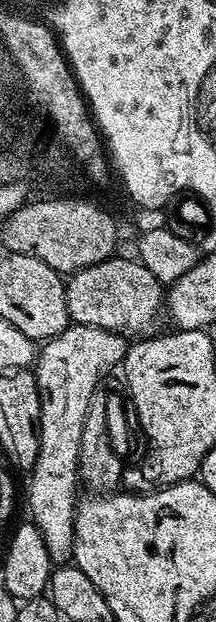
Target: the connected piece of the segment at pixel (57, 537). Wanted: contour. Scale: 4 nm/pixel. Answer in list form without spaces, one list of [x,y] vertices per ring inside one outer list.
[[[69,324],[60,334],[46,339],[38,351],[33,363],[33,373],[39,385],[41,400],[41,420],[39,421],[39,451],[35,467],[29,471],[31,483],[27,486],[27,502],[31,505],[30,521],[41,532],[41,540],[45,540],[45,548],[49,552],[52,563],[67,564],[75,553],[75,485],[80,485],[79,445],[81,444],[81,428],[85,428],[85,416],[89,412],[89,404],[96,390],[100,389],[103,377],[111,369],[118,367],[127,356],[129,342],[124,335],[114,334],[105,328],[77,326]]]

